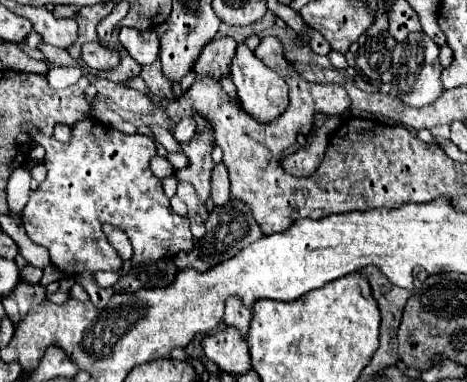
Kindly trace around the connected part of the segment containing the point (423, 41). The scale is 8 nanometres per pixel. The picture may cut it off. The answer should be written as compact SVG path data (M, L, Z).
M411 33L405 41L397 43L393 51L393 65L391 65L391 97L401 99L405 105L421 109L425 105L435 103L441 93L443 93L443 83L441 83L441 71L443 67L439 65L439 47L425 35L425 33Z

